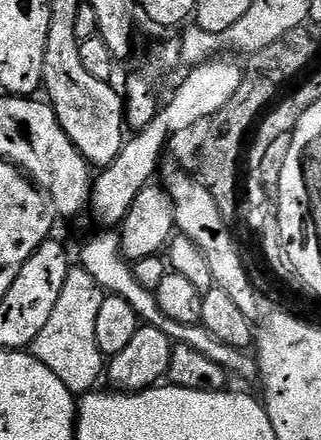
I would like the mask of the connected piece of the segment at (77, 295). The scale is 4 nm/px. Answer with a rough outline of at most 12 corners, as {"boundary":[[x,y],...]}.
{"boundary":[[70,266],[33,356],[77,397],[107,367],[95,341],[106,292]]}

